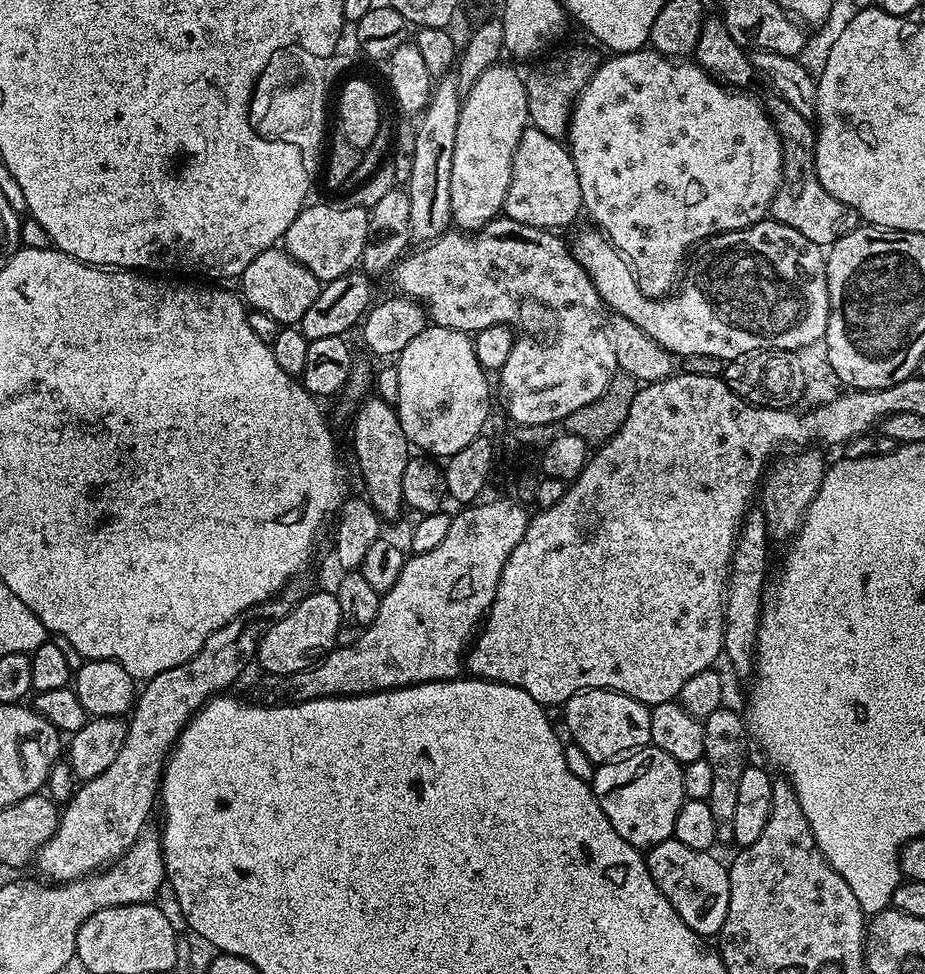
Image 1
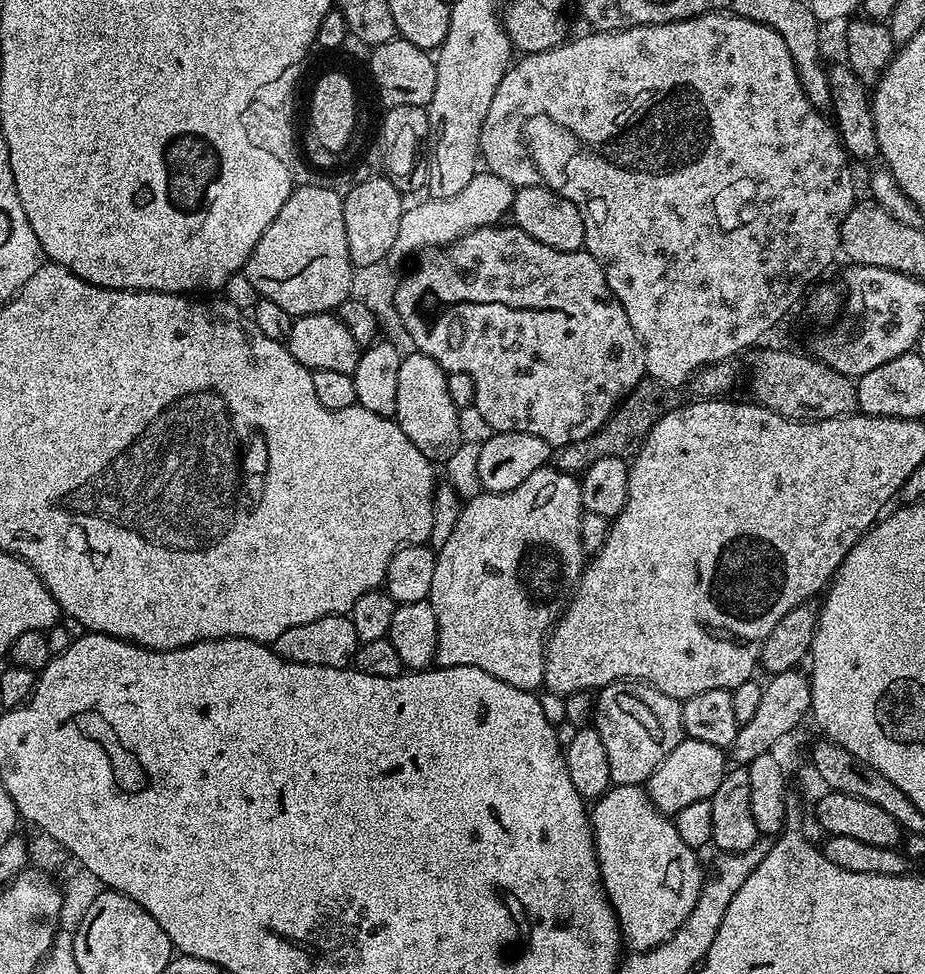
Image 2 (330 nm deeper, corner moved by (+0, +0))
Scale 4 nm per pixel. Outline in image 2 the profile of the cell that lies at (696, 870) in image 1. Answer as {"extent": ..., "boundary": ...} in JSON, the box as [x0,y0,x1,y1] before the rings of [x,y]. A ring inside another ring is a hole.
{"extent":[590,784,702,952],"boundary":[[[639,784],[609,787],[591,805],[590,819],[600,883],[620,924],[623,943],[631,951],[645,952],[669,940],[698,902],[702,868],[700,872],[697,849],[682,842],[675,823],[655,808]]]}

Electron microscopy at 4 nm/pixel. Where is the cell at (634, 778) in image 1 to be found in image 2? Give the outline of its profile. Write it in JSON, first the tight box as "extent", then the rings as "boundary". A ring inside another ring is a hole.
{"extent":[646,738,726,814],"boundary":[[[687,738],[680,740],[678,746],[674,746],[674,750],[666,754],[666,758],[662,758],[658,770],[654,770],[654,774],[650,774],[646,782],[646,791],[652,804],[659,812],[675,814],[694,802],[711,800],[726,771],[724,756],[726,760],[725,749],[710,746],[710,742],[698,742]]]}

